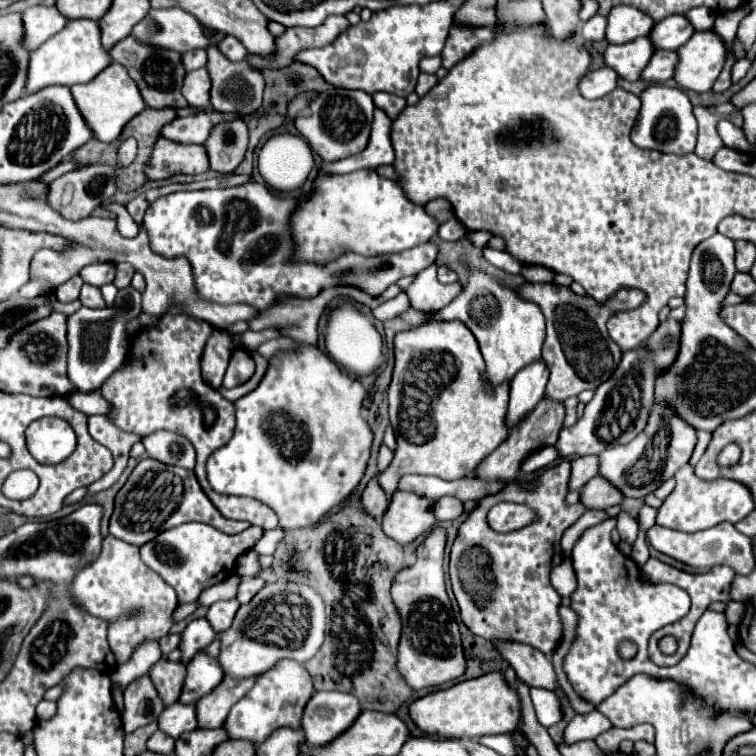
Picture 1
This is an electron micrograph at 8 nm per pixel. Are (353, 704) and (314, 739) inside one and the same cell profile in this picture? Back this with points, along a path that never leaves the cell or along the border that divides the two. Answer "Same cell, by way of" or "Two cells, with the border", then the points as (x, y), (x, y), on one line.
Same cell, by way of (332, 734)

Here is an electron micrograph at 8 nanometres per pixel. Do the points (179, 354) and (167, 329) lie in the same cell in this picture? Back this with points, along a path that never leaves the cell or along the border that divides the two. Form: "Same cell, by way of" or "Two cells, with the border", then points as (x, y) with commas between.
Same cell, by way of (168, 342)

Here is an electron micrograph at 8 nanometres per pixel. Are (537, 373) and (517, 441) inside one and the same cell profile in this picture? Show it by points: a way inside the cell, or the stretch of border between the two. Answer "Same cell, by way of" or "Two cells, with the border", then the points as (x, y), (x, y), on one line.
Two cells, with the border (510, 430), (525, 419), (544, 398)

